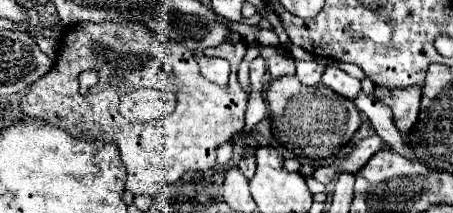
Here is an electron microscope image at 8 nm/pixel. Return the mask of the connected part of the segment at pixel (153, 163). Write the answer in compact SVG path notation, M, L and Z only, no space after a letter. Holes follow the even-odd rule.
M76 23L62 33L58 51L60 53L48 75L30 85L28 95L20 103L22 111L34 119L62 127L72 137L116 145L120 161L128 171L126 191L130 191L134 197L140 193L150 197L158 195L164 185L178 181L188 169L212 169L216 165L216 147L224 141L230 141L232 135L244 129L248 95L238 83L238 65L246 55L246 43L238 33L230 33L228 39L218 47L204 49L206 57L222 57L230 63L230 81L226 87L220 87L202 77L198 61L190 49L182 47L174 39L168 39L164 33L142 27L142 23ZM88 69L98 75L98 83L88 89L86 97L80 97L78 75ZM112 77L116 77L122 85L110 85ZM122 97L126 97L126 107L120 107Z

